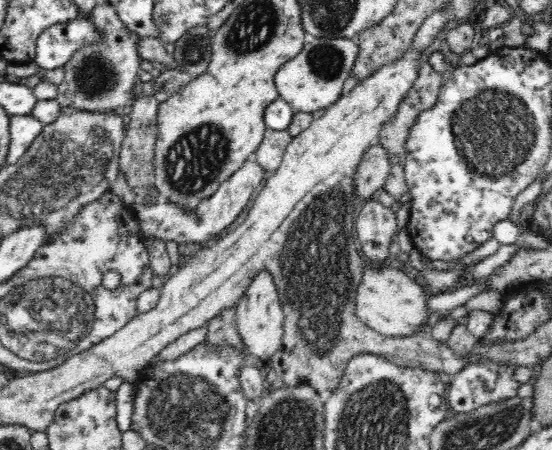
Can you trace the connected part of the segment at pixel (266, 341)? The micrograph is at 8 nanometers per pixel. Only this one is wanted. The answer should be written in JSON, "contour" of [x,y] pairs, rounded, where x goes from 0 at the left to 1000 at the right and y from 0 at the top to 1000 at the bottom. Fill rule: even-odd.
{"contour":[[[482,607],[471,609],[449,636],[444,658],[426,684],[428,729],[444,778],[457,791],[460,804],[480,813],[486,798],[504,782],[513,758],[513,709],[511,682],[504,651],[496,636],[496,620]]]}

